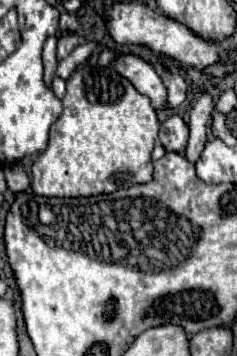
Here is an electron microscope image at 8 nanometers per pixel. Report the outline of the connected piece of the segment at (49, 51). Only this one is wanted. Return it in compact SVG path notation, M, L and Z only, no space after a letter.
M51 36L47 38L45 46L43 46L43 78L45 78L45 84L51 86L53 78L55 78L55 70L57 70L57 60L55 60L55 48L57 48L57 38Z

